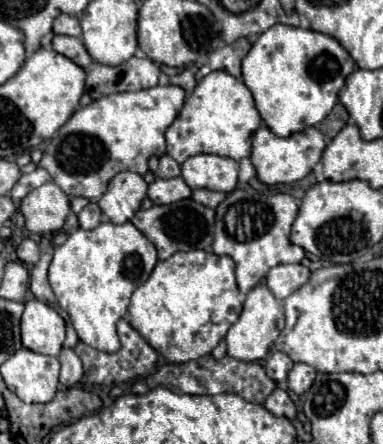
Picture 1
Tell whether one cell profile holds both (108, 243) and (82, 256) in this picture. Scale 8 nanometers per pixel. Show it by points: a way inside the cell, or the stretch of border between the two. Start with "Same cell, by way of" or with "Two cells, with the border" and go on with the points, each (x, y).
Same cell, by way of (93, 246), (85, 246)

